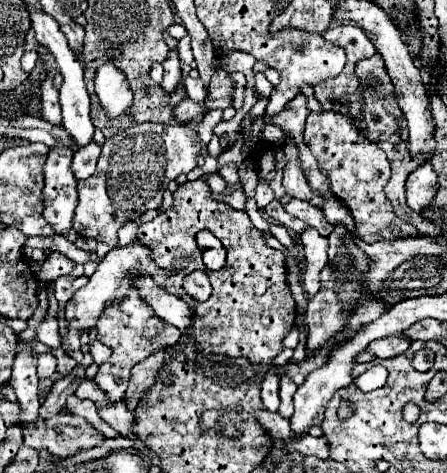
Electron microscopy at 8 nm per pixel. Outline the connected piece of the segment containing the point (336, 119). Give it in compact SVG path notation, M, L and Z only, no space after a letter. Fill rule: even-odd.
M309 112L305 122L305 144L317 156L319 166L327 172L331 190L351 210L361 240L395 240L419 236L411 224L399 220L385 198L383 186L389 180L389 160L381 148L369 142L339 112Z

